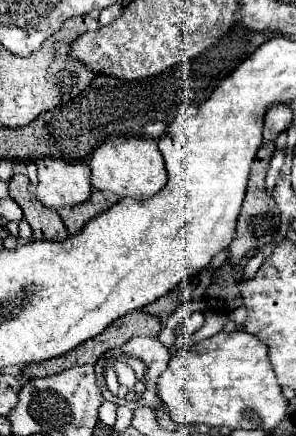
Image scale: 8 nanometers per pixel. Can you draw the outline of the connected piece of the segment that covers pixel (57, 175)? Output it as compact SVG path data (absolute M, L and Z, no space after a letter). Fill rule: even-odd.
M45 157L37 161L37 199L51 209L77 205L91 195L91 169L87 163L67 163Z

